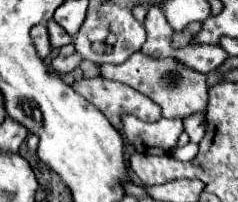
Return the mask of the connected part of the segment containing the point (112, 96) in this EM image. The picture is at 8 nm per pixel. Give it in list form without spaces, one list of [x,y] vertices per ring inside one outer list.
[[[96,76],[78,80],[72,84],[72,88],[88,102],[92,102],[116,130],[120,130],[120,114],[134,114],[146,122],[156,122],[160,118],[156,104],[126,84],[116,84],[114,80]]]

